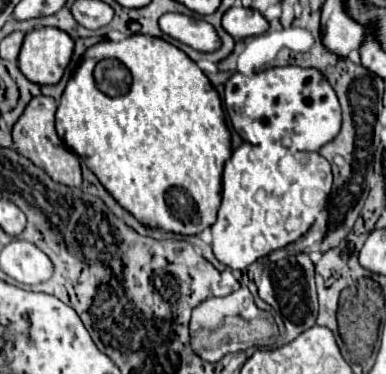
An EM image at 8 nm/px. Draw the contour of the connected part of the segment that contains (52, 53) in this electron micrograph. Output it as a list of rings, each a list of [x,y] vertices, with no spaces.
[[[38,28],[24,36],[18,68],[34,84],[56,84],[72,56],[74,42],[60,28]]]

